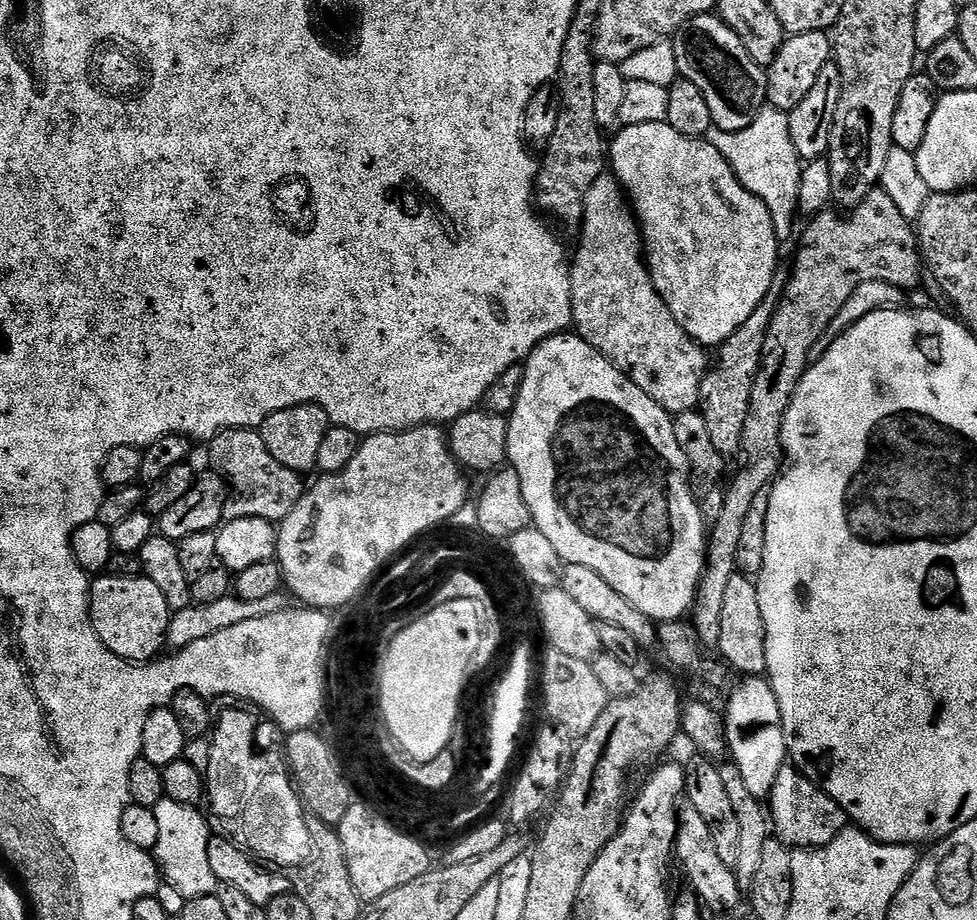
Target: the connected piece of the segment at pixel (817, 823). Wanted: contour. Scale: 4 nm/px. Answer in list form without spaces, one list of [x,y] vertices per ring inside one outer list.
[[[785,762],[774,778],[774,786],[766,801],[770,813],[770,824],[774,829],[775,839],[787,844],[789,849],[821,848],[826,846],[844,828],[849,827],[848,815],[820,789],[810,782],[791,763]]]

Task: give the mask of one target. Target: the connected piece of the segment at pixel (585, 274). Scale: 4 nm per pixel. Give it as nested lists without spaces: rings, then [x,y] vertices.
[[[611,174],[599,176],[594,182],[594,186],[590,186],[590,190],[584,199],[584,219],[579,225],[578,231],[580,231],[580,245],[576,248],[576,256],[574,252],[570,260],[570,271],[572,273],[572,323],[575,331],[587,344],[594,346],[603,356],[612,361],[631,380],[634,386],[638,386],[638,390],[642,390],[651,400],[658,402],[658,406],[665,408],[669,414],[684,412],[687,408],[695,409],[700,402],[700,383],[703,380],[706,369],[709,367],[709,357],[707,360],[704,357],[706,355],[705,349],[697,344],[696,341],[691,340],[686,334],[686,330],[682,330],[682,326],[678,326],[674,314],[670,314],[666,302],[658,294],[658,290],[652,281],[652,275],[648,273],[645,257],[642,255],[640,225],[636,223],[636,217],[629,201],[626,199],[626,193],[615,176]]]

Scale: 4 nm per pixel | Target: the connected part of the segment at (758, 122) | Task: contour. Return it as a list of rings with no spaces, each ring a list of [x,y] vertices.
[[[765,106],[754,118],[754,122],[750,122],[750,126],[737,132],[727,132],[714,126],[706,139],[720,151],[722,158],[726,158],[742,186],[766,202],[777,230],[783,229],[784,212],[797,211],[796,199],[802,167],[801,158],[794,150],[794,142],[790,138],[788,113]]]

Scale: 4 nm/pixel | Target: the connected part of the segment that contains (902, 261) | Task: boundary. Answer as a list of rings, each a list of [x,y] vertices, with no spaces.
[[[873,190],[851,209],[850,214],[825,210],[807,223],[800,236],[796,261],[792,264],[792,277],[784,293],[776,300],[776,312],[762,346],[762,358],[750,394],[750,408],[746,424],[742,426],[740,456],[744,465],[737,470],[732,485],[727,485],[722,514],[718,514],[718,520],[710,525],[706,536],[706,567],[690,613],[694,631],[700,638],[715,637],[721,626],[722,597],[730,578],[738,572],[738,538],[742,538],[746,513],[758,490],[768,488],[781,471],[780,431],[784,425],[784,411],[790,406],[796,383],[804,377],[804,370],[810,363],[810,350],[824,339],[830,322],[860,284],[882,282],[892,288],[907,290],[920,280],[922,257],[917,233],[902,210],[894,206],[890,194]]]

